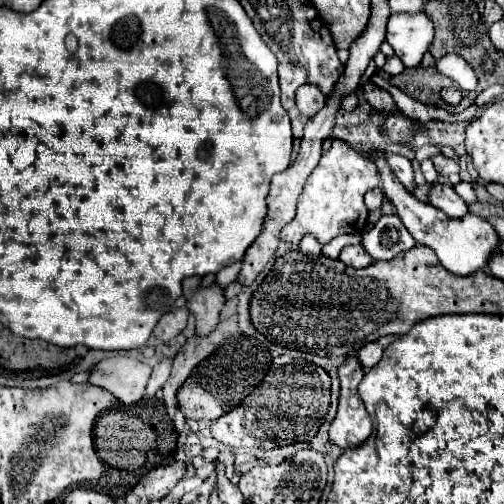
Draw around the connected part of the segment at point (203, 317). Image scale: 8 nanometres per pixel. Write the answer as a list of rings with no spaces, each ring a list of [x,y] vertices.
[[[201,278],[189,280],[187,282],[189,288],[185,288],[185,294],[187,294],[187,308],[197,318],[195,336],[205,338],[219,324],[219,312],[221,312],[223,304],[225,304],[225,296],[217,286],[211,286],[207,290],[195,290],[199,286],[199,282],[201,282]]]

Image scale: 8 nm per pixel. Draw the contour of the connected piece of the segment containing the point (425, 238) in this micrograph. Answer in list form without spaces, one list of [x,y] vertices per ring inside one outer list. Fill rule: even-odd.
[[[379,148],[371,150],[367,154],[367,160],[377,166],[387,200],[395,206],[397,216],[401,218],[405,228],[411,232],[411,236],[417,240],[417,244],[423,244],[423,246],[435,250],[441,264],[447,270],[451,270],[453,274],[465,276],[465,274],[471,274],[471,272],[477,272],[477,270],[485,268],[485,264],[489,262],[493,250],[499,244],[499,236],[495,234],[493,226],[487,220],[483,220],[475,214],[467,214],[465,218],[455,220],[455,218],[449,218],[445,212],[437,210],[435,206],[431,206],[427,202],[419,202],[413,194],[409,194],[401,186],[401,182],[397,182],[397,176],[393,174],[393,170],[389,170],[389,164],[385,162],[385,154]]]

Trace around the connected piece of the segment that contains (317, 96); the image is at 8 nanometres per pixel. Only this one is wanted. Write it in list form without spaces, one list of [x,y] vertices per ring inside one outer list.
[[[301,86],[301,90],[297,90],[295,102],[297,102],[297,108],[311,118],[321,110],[321,106],[325,106],[325,94],[321,94],[317,86]]]

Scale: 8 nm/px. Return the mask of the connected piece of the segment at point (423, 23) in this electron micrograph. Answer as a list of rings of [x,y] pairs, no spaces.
[[[425,12],[415,14],[391,14],[387,22],[385,40],[401,58],[405,68],[415,68],[421,64],[423,54],[433,42],[433,20]]]

